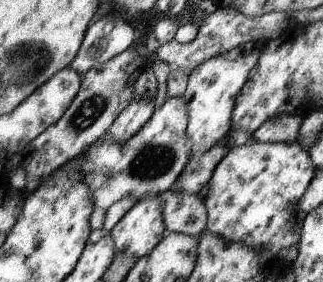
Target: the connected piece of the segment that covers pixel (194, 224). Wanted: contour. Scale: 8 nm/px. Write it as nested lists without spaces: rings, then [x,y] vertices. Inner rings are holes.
[[[166,190],[161,193],[164,202],[163,223],[165,231],[190,234],[198,239],[207,229],[207,209],[197,195]]]

